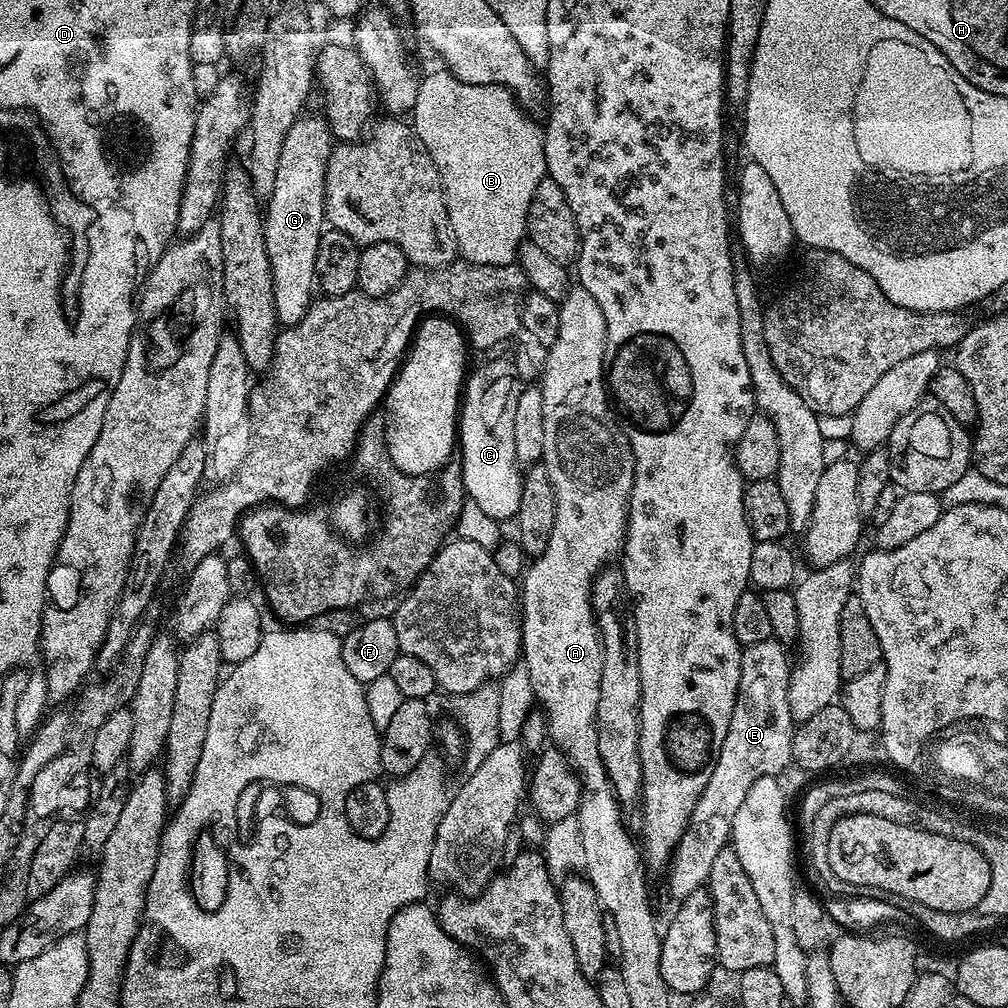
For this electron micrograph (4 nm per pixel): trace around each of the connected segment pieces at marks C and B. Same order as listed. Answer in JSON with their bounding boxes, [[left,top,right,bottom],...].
[[458,359,522,522],[410,70,548,266]]

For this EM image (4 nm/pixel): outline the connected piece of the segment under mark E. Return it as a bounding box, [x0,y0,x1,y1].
[666,639,794,902]

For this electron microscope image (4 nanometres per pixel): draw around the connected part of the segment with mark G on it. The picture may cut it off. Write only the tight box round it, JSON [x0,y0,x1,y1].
[262,114,334,326]

